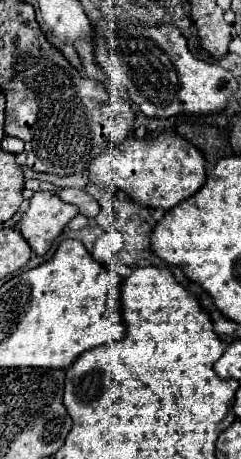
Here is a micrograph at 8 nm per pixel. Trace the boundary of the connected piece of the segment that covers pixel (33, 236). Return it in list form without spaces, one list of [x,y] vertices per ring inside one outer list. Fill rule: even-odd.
[[[39,191],[19,221],[19,231],[35,255],[45,255],[65,225],[77,215],[77,207],[63,203],[55,193]]]

